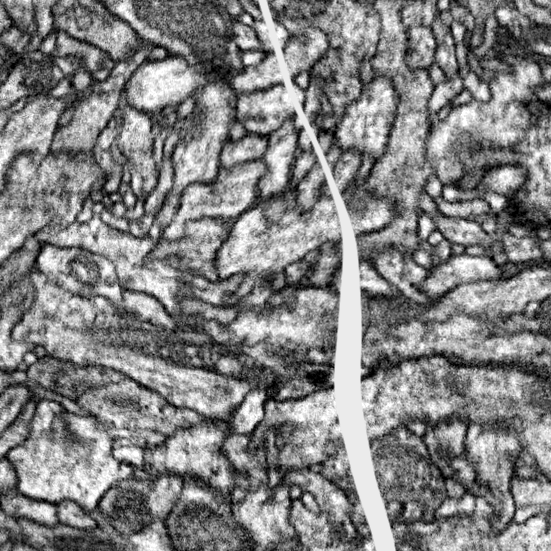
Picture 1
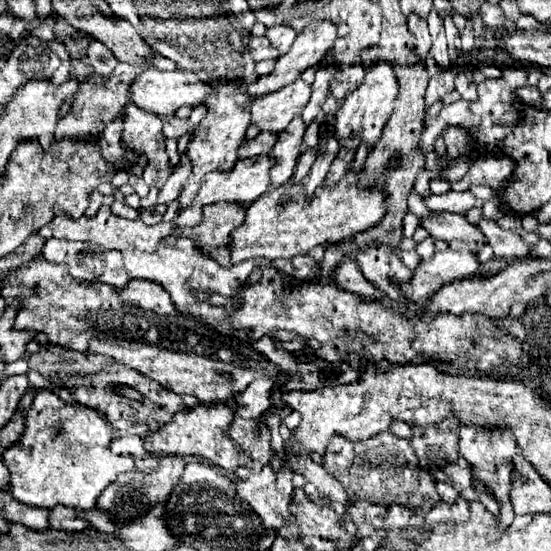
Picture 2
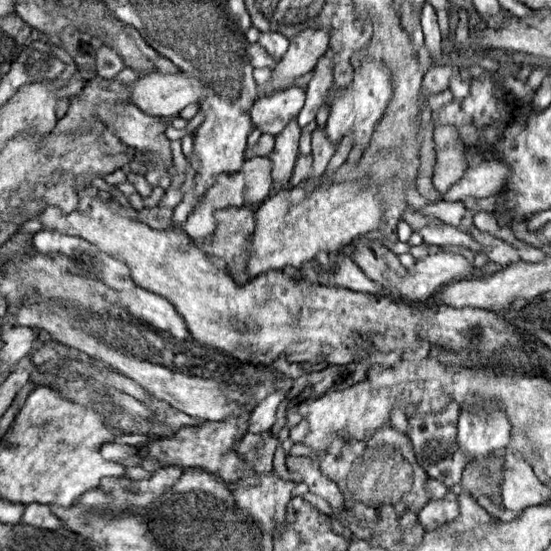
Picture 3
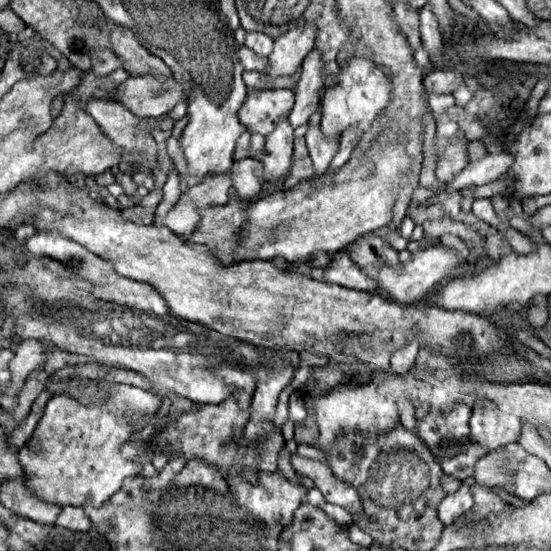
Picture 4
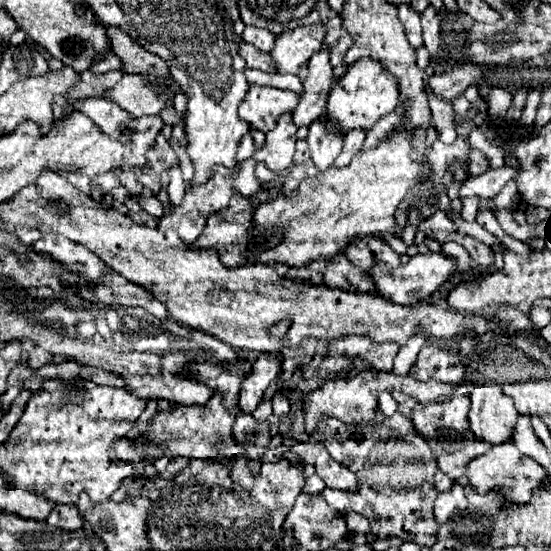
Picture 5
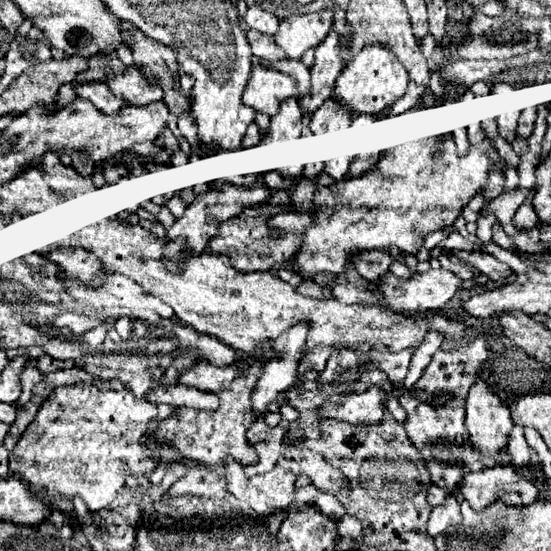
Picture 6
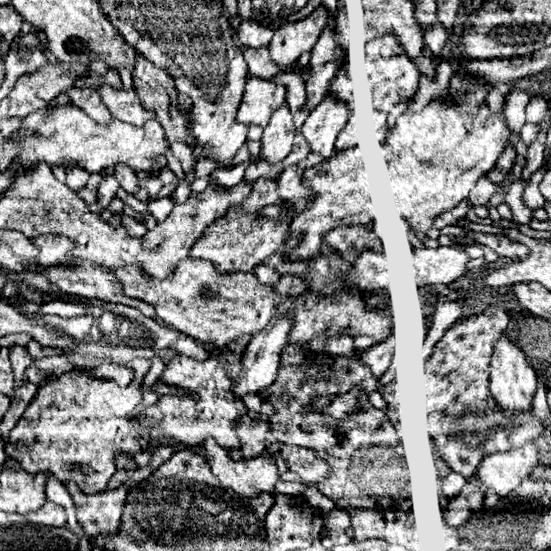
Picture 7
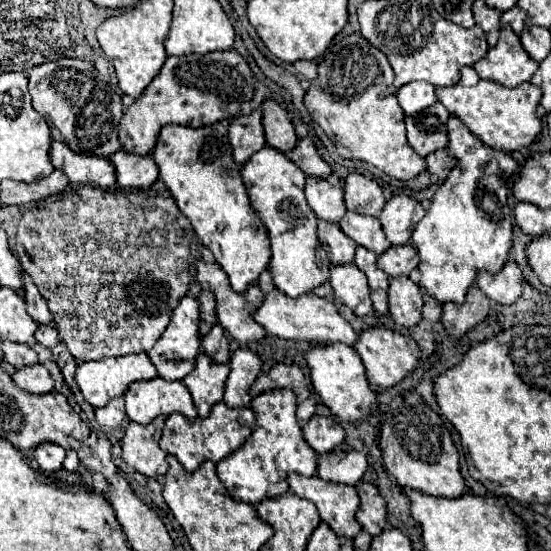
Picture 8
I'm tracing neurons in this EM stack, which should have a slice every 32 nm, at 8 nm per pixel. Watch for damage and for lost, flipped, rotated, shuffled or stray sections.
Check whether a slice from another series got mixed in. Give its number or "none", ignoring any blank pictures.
8

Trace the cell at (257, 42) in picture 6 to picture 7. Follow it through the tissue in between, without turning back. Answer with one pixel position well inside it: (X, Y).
(260, 63)

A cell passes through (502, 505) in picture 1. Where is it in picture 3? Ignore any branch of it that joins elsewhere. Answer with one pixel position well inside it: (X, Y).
(482, 432)

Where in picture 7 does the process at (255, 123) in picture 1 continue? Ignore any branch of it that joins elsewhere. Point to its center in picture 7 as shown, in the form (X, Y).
(261, 99)

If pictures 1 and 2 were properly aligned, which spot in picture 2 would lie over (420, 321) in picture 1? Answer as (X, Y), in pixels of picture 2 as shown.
(407, 326)

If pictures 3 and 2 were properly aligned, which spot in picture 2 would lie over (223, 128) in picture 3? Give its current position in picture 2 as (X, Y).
(220, 126)

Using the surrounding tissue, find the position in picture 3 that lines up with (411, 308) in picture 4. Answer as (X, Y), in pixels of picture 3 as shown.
(419, 306)

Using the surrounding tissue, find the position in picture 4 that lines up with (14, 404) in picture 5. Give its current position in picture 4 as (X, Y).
(34, 404)

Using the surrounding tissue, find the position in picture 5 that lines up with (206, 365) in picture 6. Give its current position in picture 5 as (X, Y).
(196, 361)

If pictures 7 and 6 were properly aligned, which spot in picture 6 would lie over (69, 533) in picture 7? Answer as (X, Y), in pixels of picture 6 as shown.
(73, 543)

